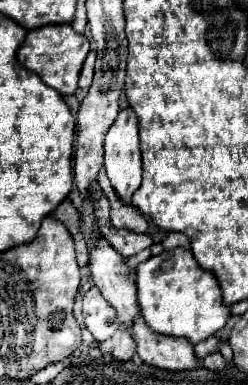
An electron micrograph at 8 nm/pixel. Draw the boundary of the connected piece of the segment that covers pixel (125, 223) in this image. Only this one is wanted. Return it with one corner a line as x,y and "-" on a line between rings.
100,171
98,175
98,183
102,187
102,191
106,193
108,201
110,201
110,223
118,229
128,229
134,233
144,233
148,227
146,217
134,207
134,205
124,205
124,201
120,201
116,197
116,191
112,189
106,171

